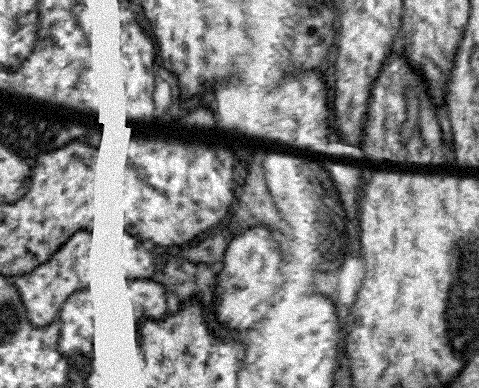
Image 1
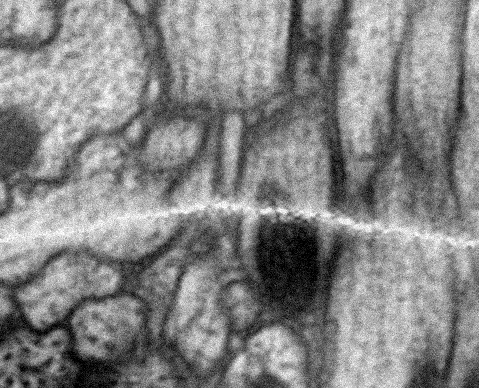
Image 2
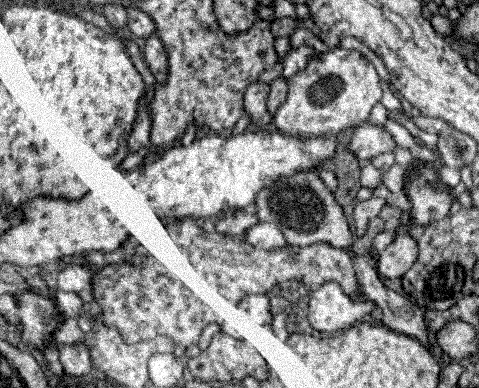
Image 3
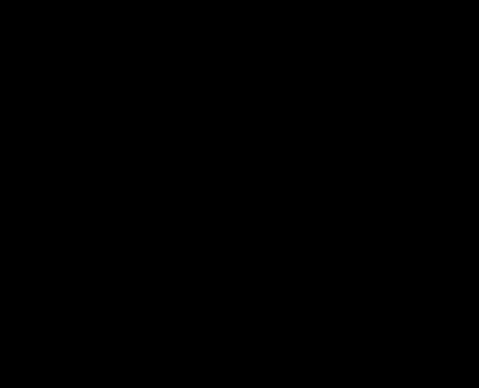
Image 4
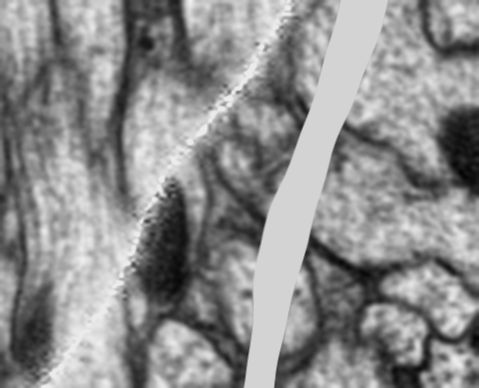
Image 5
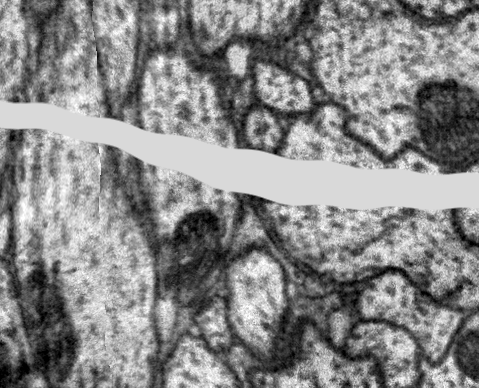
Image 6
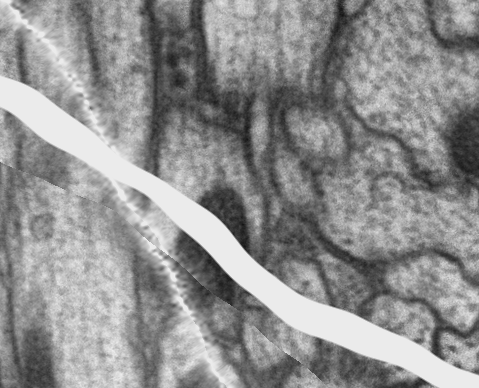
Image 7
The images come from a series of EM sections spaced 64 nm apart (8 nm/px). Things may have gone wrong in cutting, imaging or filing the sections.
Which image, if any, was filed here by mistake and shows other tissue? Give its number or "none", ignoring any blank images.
3

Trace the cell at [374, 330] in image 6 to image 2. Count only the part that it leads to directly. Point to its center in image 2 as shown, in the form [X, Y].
[104, 330]

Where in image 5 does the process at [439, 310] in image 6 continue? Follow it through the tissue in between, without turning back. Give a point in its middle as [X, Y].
[426, 285]

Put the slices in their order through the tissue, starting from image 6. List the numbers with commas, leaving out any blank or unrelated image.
6, 1, 5, 7, 2

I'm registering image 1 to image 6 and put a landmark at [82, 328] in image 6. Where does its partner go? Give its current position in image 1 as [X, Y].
[433, 290]

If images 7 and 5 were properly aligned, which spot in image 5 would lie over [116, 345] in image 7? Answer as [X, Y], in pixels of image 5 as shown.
[102, 351]

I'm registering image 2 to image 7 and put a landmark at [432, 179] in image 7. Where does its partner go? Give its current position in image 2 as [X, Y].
[60, 174]

